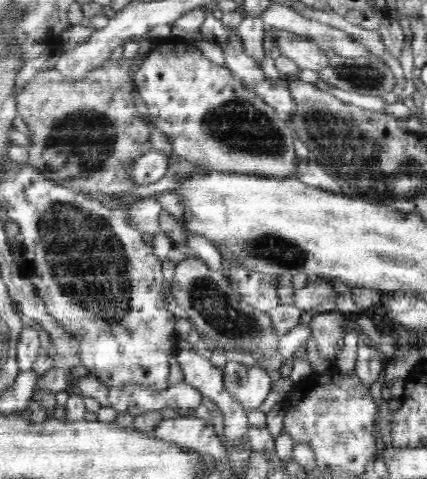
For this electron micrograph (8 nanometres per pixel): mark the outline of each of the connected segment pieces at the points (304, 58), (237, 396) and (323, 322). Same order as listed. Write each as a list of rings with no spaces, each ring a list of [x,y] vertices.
[[[276,29],[273,32],[273,41],[276,42],[280,54],[293,60],[299,70],[308,68],[318,72],[328,64],[328,51],[316,46],[313,40],[298,37],[290,31]]]
[[[228,361],[224,366],[224,386],[230,396],[250,412],[266,400],[271,390],[271,372],[262,368],[246,368],[238,362]]]
[[[338,310],[326,312],[326,314],[314,314],[312,324],[309,326],[321,356],[328,356],[330,360],[336,360],[338,356],[336,342],[342,342],[344,322],[346,322],[344,314],[338,314]]]

